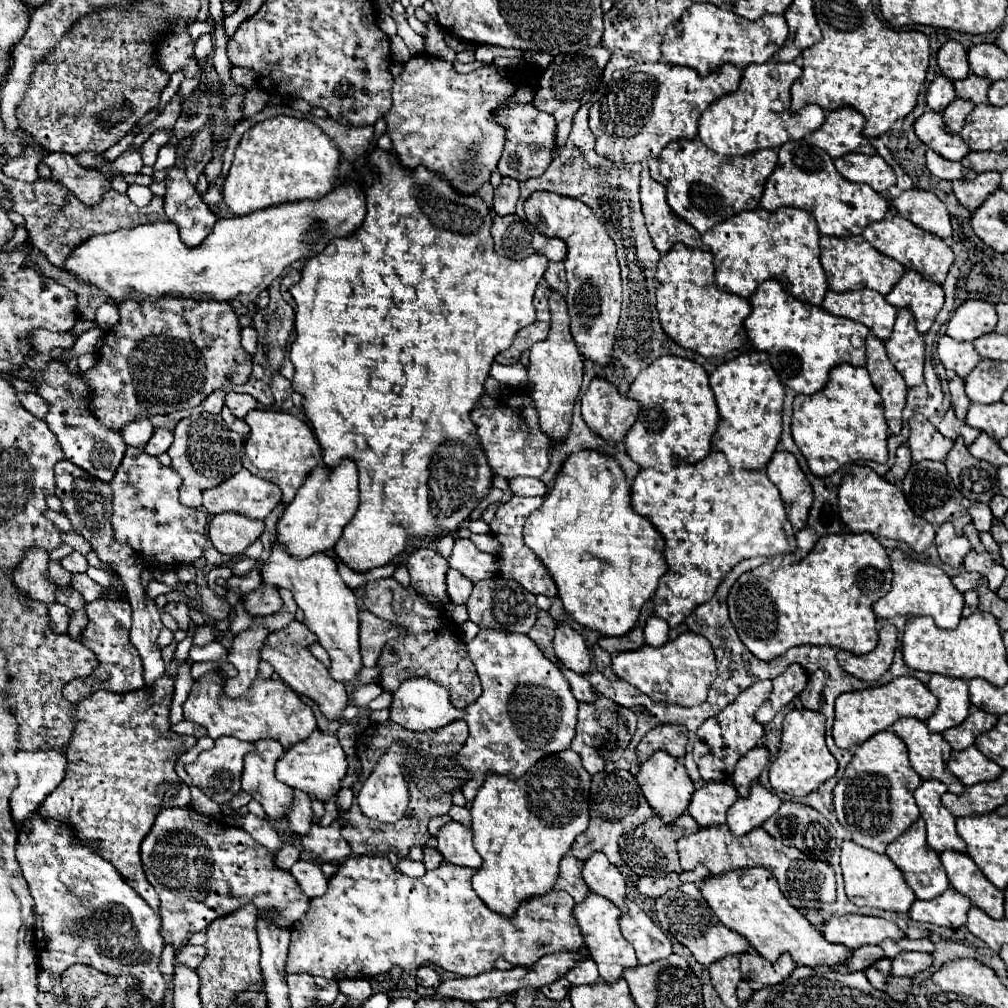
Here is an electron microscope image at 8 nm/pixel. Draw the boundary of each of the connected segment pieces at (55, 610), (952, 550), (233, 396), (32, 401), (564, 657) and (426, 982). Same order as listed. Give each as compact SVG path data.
M52 603L48 605L48 611L50 611L50 623L52 623L52 629L56 633L66 633L66 627L68 627L68 621L72 617L72 609L66 607L66 605L60 605L60 603Z
M942 523L936 531L936 547L942 563L950 567L960 567L964 555L970 551L970 541L962 535L958 537L952 523Z
M226 393L224 397L224 405L230 409L230 413L238 419L242 419L248 411L260 407L256 403L256 399L252 399L250 395L242 395L242 393Z
M19 392L18 401L26 411L34 413L34 417L38 417L38 419L44 419L48 413L48 403L37 393Z
M558 625L556 627L556 637L554 637L554 651L558 661L580 675L586 675L592 667L590 653L586 649L586 643L580 633L576 633L568 625Z
M426 965L426 967L420 967L420 969L418 969L416 981L418 981L418 985L422 985L422 987L438 987L440 977L438 977L438 973L436 973L432 967Z

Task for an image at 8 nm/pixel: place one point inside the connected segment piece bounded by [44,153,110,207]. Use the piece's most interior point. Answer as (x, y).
(88, 185)

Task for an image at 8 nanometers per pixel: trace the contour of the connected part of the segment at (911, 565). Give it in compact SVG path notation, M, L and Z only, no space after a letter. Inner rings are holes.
M894 549L890 553L890 561L892 561L892 573L894 573L892 589L888 591L886 597L882 597L880 601L872 605L876 617L888 619L894 615L904 615L904 617L928 615L934 619L934 623L940 629L954 629L962 617L964 597L952 585L950 577L938 565L924 565L924 563L908 559L900 549Z

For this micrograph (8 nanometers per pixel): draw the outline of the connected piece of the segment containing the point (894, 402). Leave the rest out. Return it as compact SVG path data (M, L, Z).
M868 333L868 339L866 339L866 369L870 373L870 379L876 387L876 391L882 397L888 429L890 429L890 433L898 435L902 429L900 415L906 405L908 387L906 387L902 375L890 363L890 359L884 351L884 341L880 341L874 333Z

